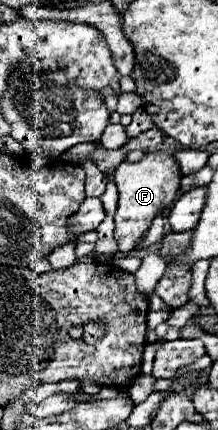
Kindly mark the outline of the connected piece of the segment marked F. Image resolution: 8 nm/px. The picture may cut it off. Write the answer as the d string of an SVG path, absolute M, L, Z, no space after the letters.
M147 152L139 162L123 162L115 170L115 182L119 186L119 206L115 212L115 240L119 244L119 254L129 254L141 236L149 230L153 218L169 208L181 190L179 162L167 152Z

